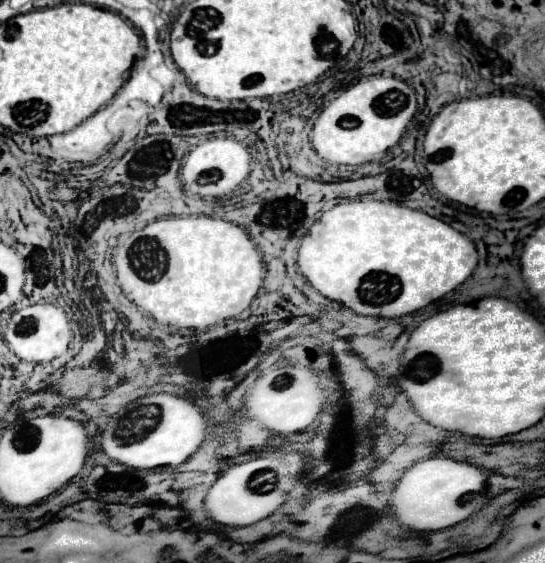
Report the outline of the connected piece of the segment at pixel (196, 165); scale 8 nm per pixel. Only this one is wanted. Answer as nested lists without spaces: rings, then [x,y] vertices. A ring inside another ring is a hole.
[[[208,138],[194,146],[182,160],[180,182],[192,194],[214,196],[220,198],[240,186],[250,174],[250,154],[248,150],[234,138]]]

